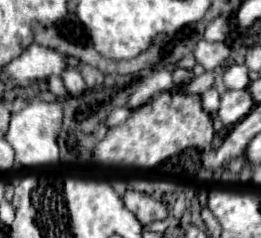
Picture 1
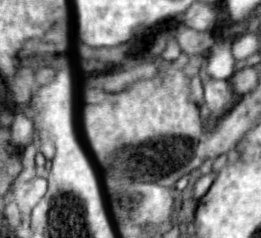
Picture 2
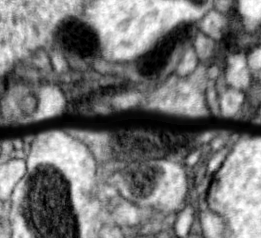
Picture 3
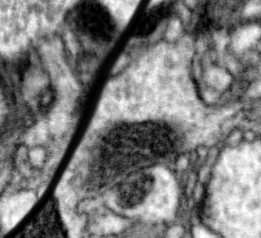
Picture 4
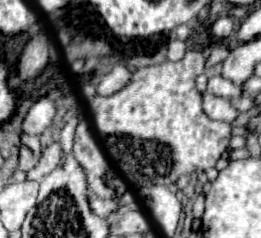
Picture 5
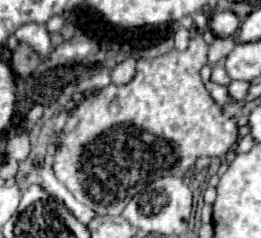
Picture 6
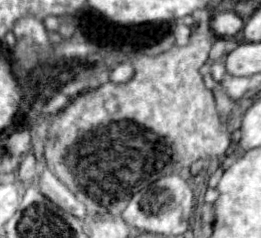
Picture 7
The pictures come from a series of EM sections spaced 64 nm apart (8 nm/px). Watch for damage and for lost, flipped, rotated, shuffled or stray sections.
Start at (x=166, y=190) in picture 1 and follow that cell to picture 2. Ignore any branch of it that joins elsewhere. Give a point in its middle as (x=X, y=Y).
(x=142, y=204)

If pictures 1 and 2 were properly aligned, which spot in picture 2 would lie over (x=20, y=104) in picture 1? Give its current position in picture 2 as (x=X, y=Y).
(x=40, y=78)

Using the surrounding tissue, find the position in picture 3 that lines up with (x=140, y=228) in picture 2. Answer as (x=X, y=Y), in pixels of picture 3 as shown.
(x=153, y=206)

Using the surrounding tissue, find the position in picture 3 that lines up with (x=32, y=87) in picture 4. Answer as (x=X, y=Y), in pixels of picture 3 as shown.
(x=17, y=95)

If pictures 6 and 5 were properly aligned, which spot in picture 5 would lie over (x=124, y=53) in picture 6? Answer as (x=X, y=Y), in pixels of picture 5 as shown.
(x=115, y=60)

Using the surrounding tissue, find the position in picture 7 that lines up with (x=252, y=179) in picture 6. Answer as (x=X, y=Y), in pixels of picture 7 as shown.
(x=248, y=182)

